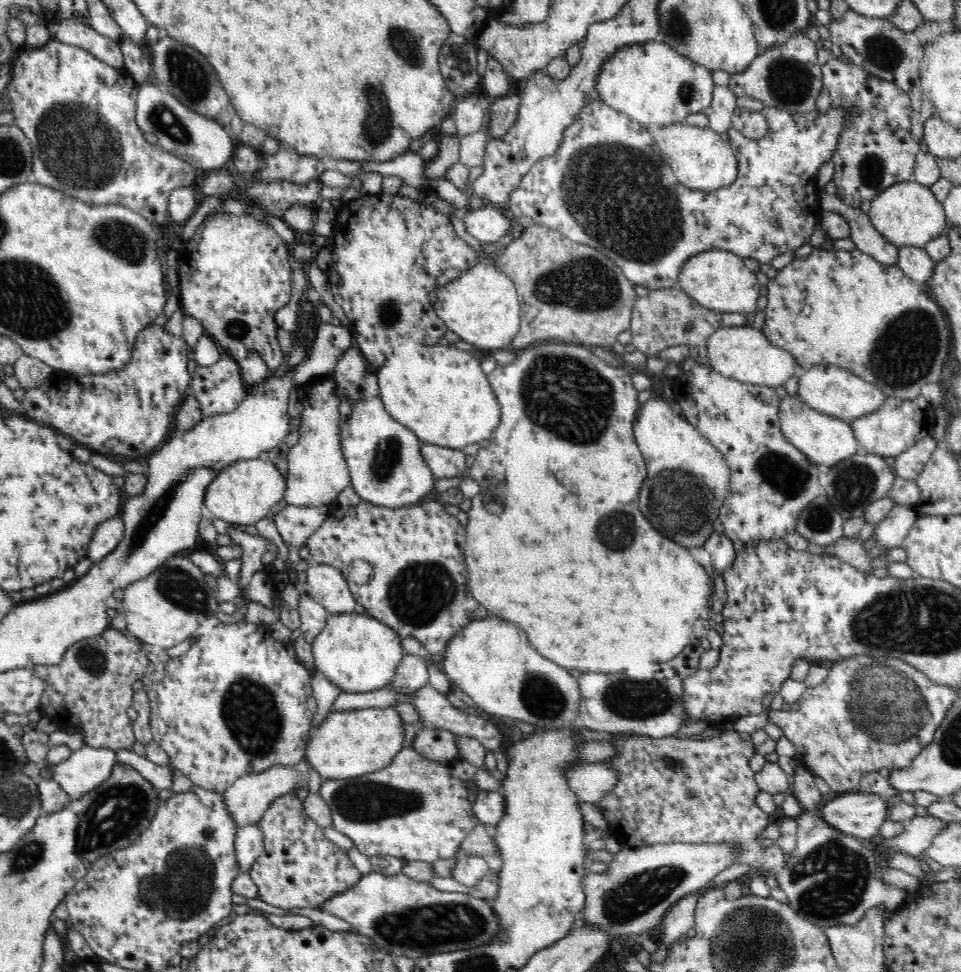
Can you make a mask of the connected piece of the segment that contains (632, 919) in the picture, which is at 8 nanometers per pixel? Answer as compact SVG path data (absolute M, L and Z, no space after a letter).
M670 843L653 844L644 847L623 847L613 854L608 870L583 876L585 894L584 920L609 934L647 935L649 930L660 926L668 910L681 898L704 888L714 876L720 874L736 862L736 845L732 843Z

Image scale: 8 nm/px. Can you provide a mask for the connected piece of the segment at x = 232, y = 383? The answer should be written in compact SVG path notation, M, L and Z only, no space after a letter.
M225 352L210 366L192 366L189 393L200 403L204 416L228 414L238 408L247 394L239 363Z

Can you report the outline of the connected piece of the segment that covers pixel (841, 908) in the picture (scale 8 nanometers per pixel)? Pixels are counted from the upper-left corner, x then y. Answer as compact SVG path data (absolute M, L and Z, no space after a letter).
M796 767L793 775L793 796L802 807L797 819L797 843L787 865L776 872L779 888L784 890L788 904L812 924L827 928L855 925L872 906L894 912L907 900L908 892L884 883L876 876L876 856L852 835L840 833L820 817L822 794L806 767Z

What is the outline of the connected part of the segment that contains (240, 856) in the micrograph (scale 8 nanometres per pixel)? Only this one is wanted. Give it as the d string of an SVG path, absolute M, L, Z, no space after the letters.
M259 823L246 824L237 828L235 836L235 857L241 873L249 873L251 867L264 850L264 837Z

